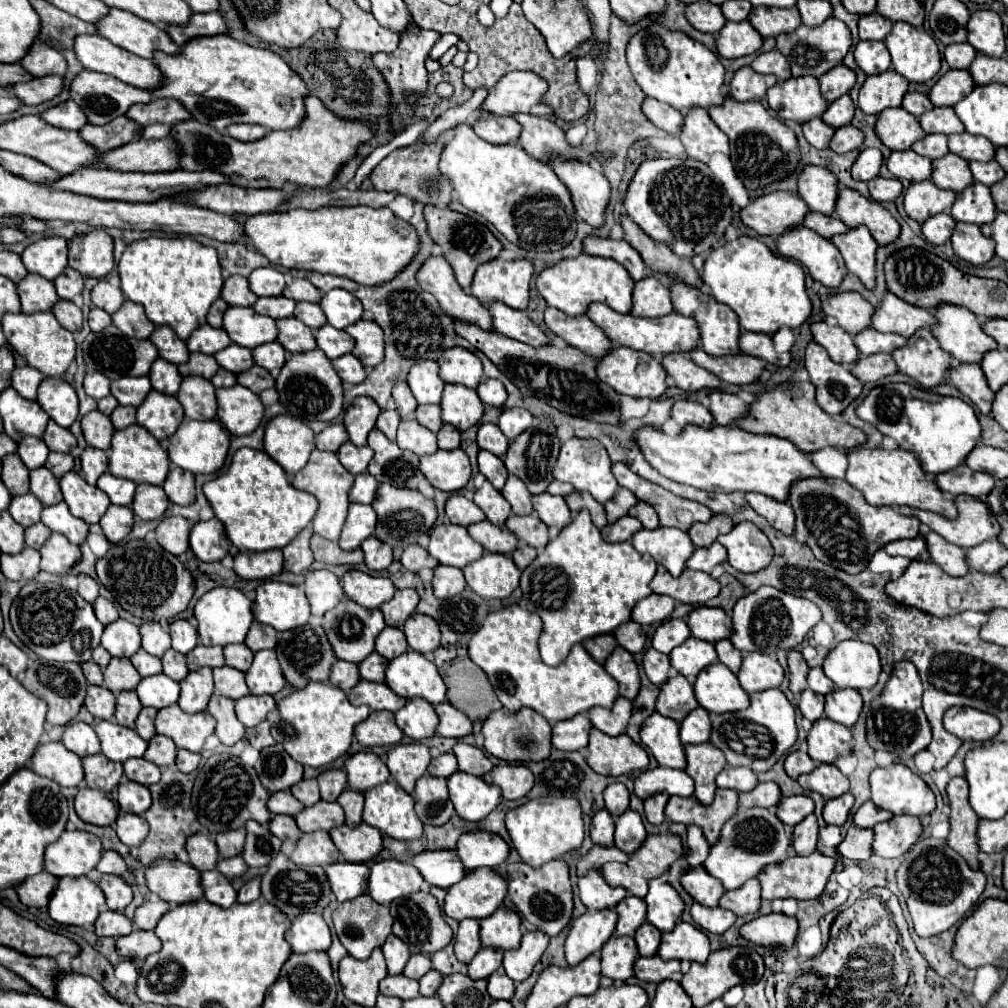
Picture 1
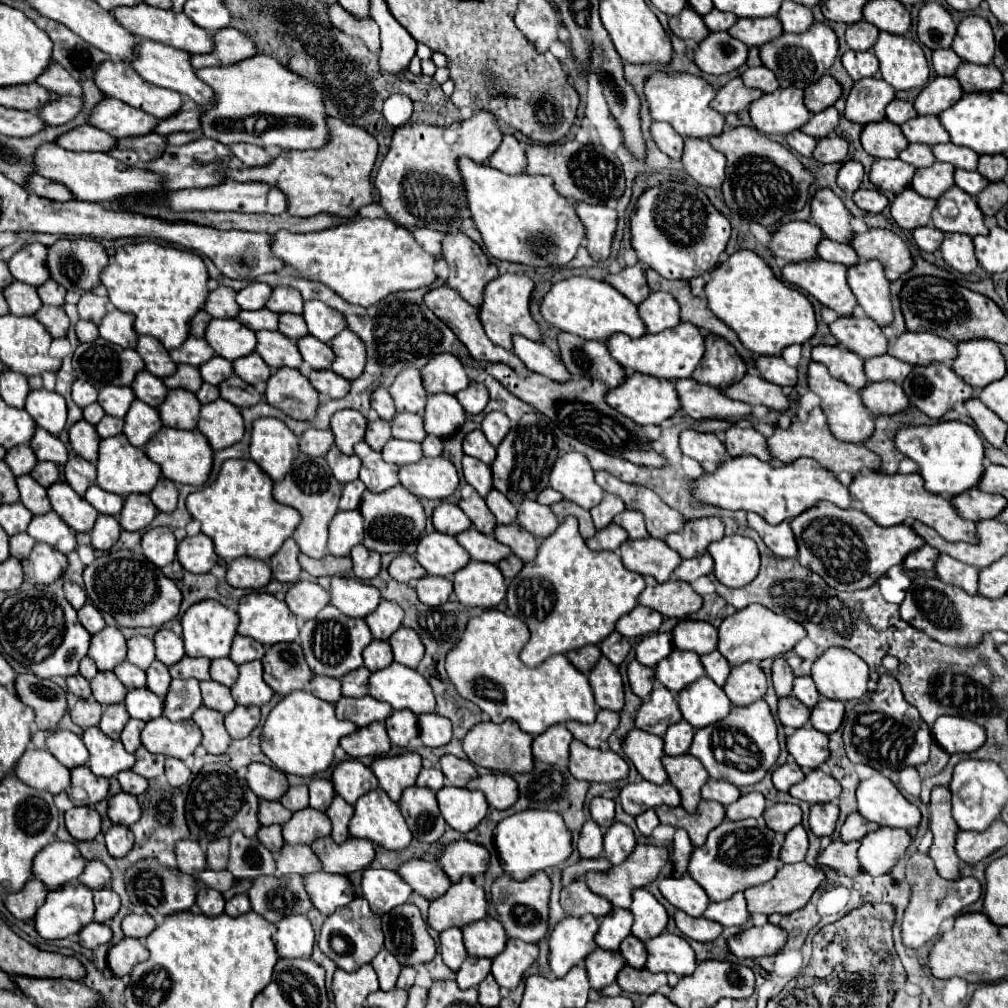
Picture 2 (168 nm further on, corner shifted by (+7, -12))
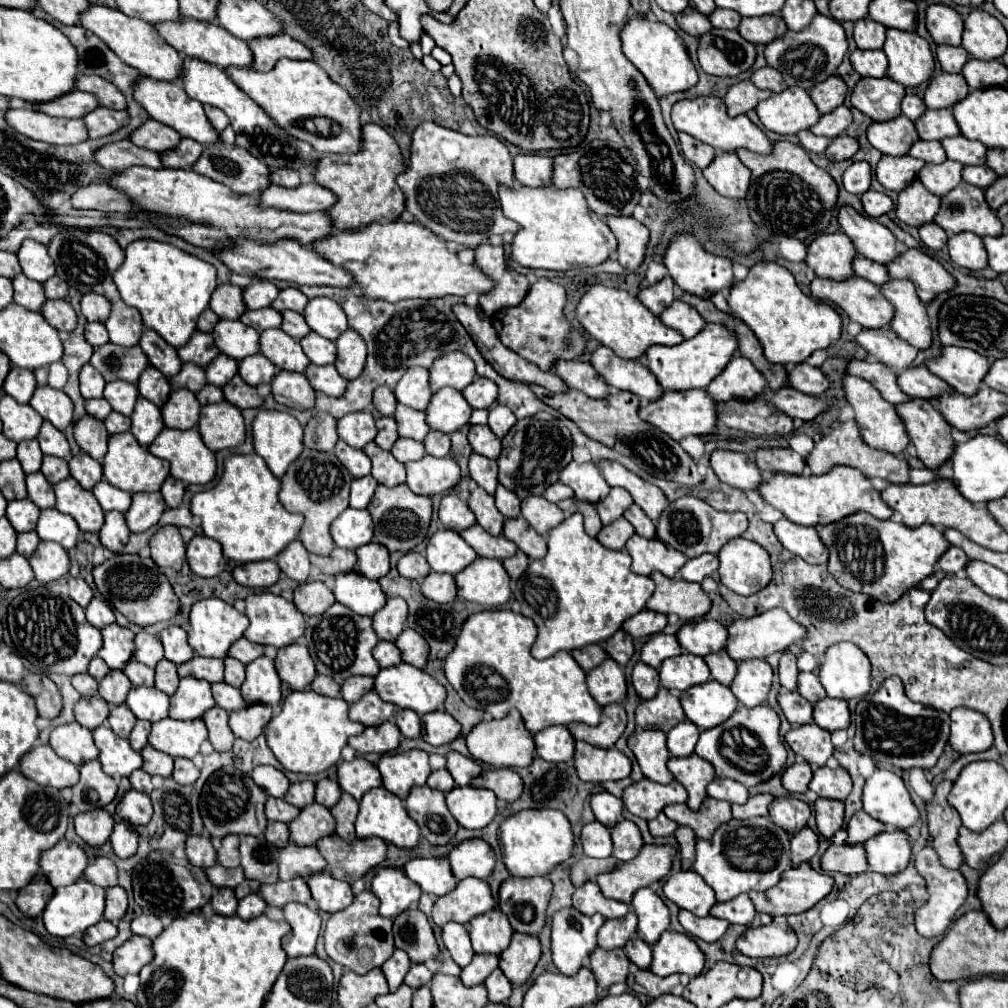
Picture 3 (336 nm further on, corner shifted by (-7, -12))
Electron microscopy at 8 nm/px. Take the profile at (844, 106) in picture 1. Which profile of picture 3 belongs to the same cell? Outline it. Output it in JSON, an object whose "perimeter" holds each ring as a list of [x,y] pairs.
{"perimeter":[[[839,105],[839,107],[833,109],[831,113],[821,115],[819,123],[813,125],[811,131],[813,131],[815,135],[823,135],[823,137],[833,139],[833,137],[841,135],[841,133],[849,127],[849,123],[851,123],[851,111],[849,111],[845,105]]]}

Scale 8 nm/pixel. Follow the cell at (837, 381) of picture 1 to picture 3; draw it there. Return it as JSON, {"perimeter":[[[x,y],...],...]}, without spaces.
{"perimeter":[[[845,375],[843,387],[845,387],[845,397],[855,411],[855,421],[859,423],[859,431],[861,431],[861,437],[865,439],[865,443],[873,449],[883,449],[887,453],[901,455],[909,445],[909,435],[905,431],[905,425],[901,421],[895,405],[887,403],[869,381],[863,381],[859,377]]]}

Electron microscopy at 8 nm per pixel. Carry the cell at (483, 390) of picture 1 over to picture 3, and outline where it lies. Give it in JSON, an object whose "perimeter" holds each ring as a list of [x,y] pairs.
{"perimeter":[[[477,377],[465,387],[463,395],[473,409],[489,409],[497,401],[497,385],[491,379]]]}

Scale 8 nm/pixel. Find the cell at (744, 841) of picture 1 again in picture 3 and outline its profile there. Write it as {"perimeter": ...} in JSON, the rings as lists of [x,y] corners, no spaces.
{"perimeter":[[[755,817],[731,819],[729,823],[717,827],[709,841],[699,839],[693,871],[709,883],[717,895],[717,901],[729,901],[739,893],[767,891],[777,885],[789,863],[789,835],[767,817]]]}

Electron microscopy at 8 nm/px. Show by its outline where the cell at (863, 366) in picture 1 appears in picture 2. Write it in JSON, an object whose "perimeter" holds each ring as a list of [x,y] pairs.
{"perimeter":[[[883,381],[883,383],[867,383],[861,391],[859,391],[865,407],[871,413],[897,413],[909,407],[909,401],[901,389],[899,383],[893,381]]]}

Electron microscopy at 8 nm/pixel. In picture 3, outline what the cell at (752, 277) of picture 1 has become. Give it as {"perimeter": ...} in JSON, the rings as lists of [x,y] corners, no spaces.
{"perimeter":[[[771,261],[757,263],[745,281],[735,283],[727,299],[735,317],[749,325],[763,345],[769,363],[797,365],[817,349],[827,349],[841,337],[841,315],[827,303],[807,297],[795,283],[793,275]]]}

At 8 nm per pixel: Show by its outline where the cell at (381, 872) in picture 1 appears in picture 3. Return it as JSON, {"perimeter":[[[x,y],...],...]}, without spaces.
{"perimeter":[[[383,867],[373,877],[373,893],[381,901],[379,913],[383,917],[397,917],[411,905],[417,905],[421,897],[421,889],[417,883],[407,879],[403,869]]]}

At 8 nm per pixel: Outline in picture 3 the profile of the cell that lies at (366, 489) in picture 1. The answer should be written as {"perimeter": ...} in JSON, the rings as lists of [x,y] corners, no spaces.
{"perimeter":[[[367,475],[367,477],[359,477],[359,479],[353,479],[351,483],[351,507],[353,509],[365,509],[373,497],[373,491],[377,487],[377,481]]]}

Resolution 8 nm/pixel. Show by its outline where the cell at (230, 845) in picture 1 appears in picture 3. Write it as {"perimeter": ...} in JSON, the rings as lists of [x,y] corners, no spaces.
{"perimeter":[[[227,835],[221,849],[217,851],[217,863],[223,867],[239,865],[239,835]]]}

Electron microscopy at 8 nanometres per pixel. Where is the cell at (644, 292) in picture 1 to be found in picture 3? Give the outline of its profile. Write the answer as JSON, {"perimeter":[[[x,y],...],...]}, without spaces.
{"perimeter":[[[685,301],[671,303],[671,307],[667,307],[667,311],[663,311],[663,315],[659,319],[667,327],[679,331],[685,339],[691,339],[695,333],[703,331],[703,327],[705,327],[705,319]]]}

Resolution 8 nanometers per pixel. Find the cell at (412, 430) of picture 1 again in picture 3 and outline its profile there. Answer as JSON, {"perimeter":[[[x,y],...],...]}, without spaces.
{"perimeter":[[[399,437],[395,441],[395,447],[391,449],[393,457],[401,463],[409,463],[409,461],[417,461],[417,459],[423,459],[425,457],[425,447],[423,443],[415,441],[415,439],[405,439],[405,437]]]}

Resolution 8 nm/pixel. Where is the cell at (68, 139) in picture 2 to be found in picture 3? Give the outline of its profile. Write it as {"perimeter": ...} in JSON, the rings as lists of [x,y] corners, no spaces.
{"perimeter":[[[129,139],[101,147],[95,153],[95,159],[97,159],[99,165],[103,165],[113,175],[125,171],[127,167],[135,167],[135,165],[151,167],[151,169],[163,169],[159,153],[153,153],[153,151],[147,151],[147,149],[139,149]]]}

